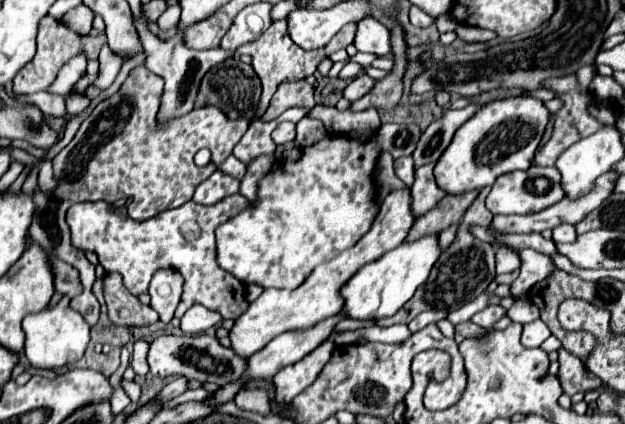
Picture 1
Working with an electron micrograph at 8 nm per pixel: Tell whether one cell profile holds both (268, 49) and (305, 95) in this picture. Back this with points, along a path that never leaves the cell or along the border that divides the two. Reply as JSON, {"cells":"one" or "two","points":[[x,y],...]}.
{"cells":"two","points":[[260,119],[271,103],[274,93],[276,93],[278,87],[284,81],[306,80]]}

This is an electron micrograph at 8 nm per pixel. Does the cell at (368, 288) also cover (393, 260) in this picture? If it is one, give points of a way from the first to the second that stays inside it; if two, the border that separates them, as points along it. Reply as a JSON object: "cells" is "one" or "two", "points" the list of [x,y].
{"cells":"one","points":[[368,282]]}

